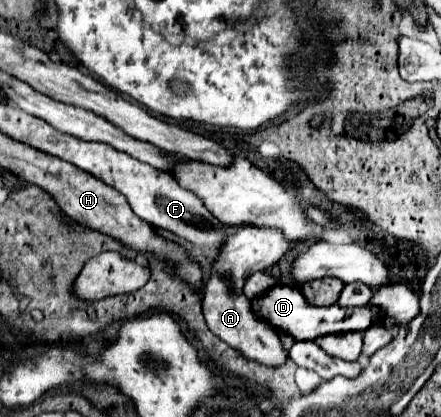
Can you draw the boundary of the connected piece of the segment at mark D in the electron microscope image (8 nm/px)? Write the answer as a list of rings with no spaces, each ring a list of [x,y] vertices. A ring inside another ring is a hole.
[[[273,285],[267,291],[263,291],[261,295],[251,299],[251,311],[263,321],[269,323],[271,329],[275,333],[281,335],[289,335],[295,341],[313,341],[321,335],[329,335],[329,333],[341,333],[341,331],[363,331],[367,327],[371,327],[375,323],[375,317],[379,315],[377,309],[365,305],[365,307],[355,307],[355,309],[345,309],[339,305],[331,305],[331,307],[313,307],[305,301],[305,297],[301,295],[301,291],[297,287],[289,287],[289,285]]]

